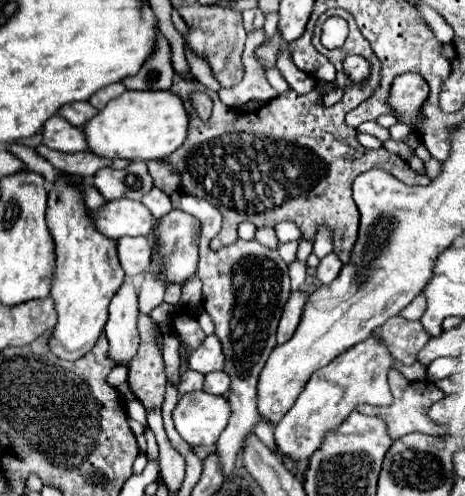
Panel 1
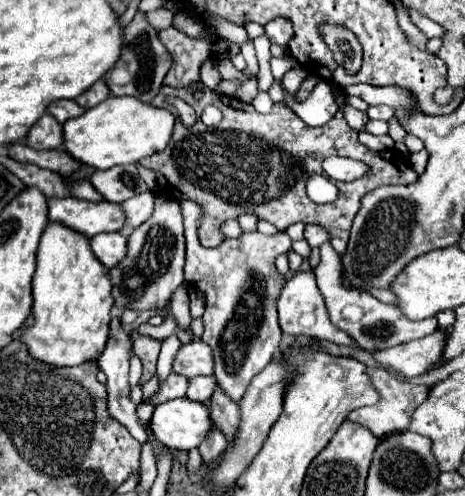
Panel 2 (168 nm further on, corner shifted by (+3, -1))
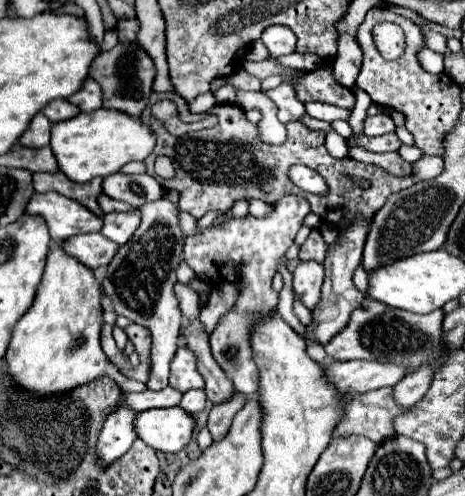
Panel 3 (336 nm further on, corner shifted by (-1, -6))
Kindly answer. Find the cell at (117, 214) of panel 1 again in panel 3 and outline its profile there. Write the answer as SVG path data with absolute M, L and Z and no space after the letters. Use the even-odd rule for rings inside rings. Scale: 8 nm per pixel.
M34 192L26 204L26 214L42 216L52 240L56 242L62 242L74 234L100 232L104 224L100 216L92 214L88 208L56 192Z

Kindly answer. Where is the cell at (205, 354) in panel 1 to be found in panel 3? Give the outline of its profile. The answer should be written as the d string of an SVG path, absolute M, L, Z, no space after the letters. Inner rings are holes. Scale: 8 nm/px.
M186 346L178 348L170 364L170 386L176 390L182 390L182 394L192 388L204 386L204 380L196 370L196 356Z

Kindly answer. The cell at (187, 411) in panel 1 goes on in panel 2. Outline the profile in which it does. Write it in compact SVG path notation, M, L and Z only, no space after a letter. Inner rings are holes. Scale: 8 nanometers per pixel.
M188 397L160 403L154 409L150 427L160 443L170 449L190 451L204 441L212 429L208 405Z

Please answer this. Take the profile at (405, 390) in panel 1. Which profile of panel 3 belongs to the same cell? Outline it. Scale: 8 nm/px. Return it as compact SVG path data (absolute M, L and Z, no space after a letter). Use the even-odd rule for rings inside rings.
M392 388L372 390L368 394L356 394L344 404L344 416L334 428L334 438L362 434L380 444L394 436L392 422L408 408L400 408L392 398Z

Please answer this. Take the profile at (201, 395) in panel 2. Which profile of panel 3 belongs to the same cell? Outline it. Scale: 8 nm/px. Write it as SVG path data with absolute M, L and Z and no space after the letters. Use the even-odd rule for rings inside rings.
M190 390L182 396L180 406L188 412L188 414L196 414L200 410L204 410L206 406L206 392L204 390Z

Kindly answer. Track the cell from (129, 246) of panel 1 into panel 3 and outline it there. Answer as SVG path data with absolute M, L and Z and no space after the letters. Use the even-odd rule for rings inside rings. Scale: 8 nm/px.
M88 232L88 234L76 234L72 238L66 238L62 242L62 248L72 258L78 258L88 268L108 266L118 252L118 246L104 238L100 232Z

